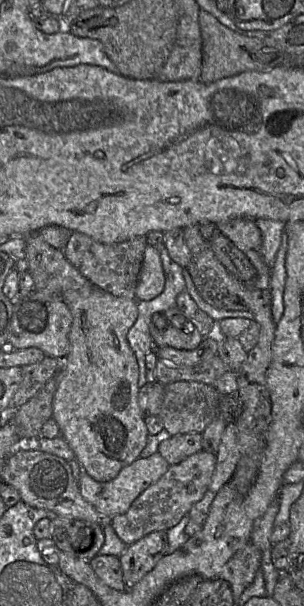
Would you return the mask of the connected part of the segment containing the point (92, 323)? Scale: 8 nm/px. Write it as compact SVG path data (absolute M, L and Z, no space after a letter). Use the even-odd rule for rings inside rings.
M99 288L93 291L69 290L61 299L72 315L69 332L70 350L56 374L58 385L53 397L52 417L87 474L98 482L113 480L122 468L140 457L147 443L148 431L139 403L139 365L128 344L127 334L138 317L136 299L117 297Z

